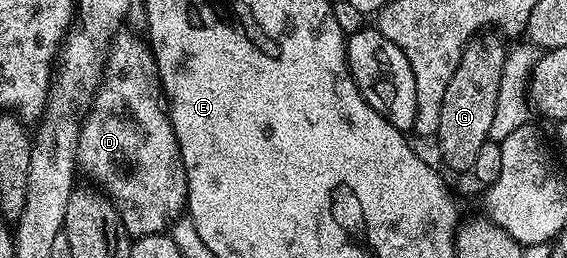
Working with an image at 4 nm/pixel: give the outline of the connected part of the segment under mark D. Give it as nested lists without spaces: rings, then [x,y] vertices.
[[[121,31],[112,42],[106,76],[80,127],[76,163],[83,176],[85,173],[93,177],[97,181],[93,182],[115,205],[133,239],[165,232],[185,212],[188,180],[178,139],[162,100],[160,76],[156,74],[151,48],[135,32]]]

